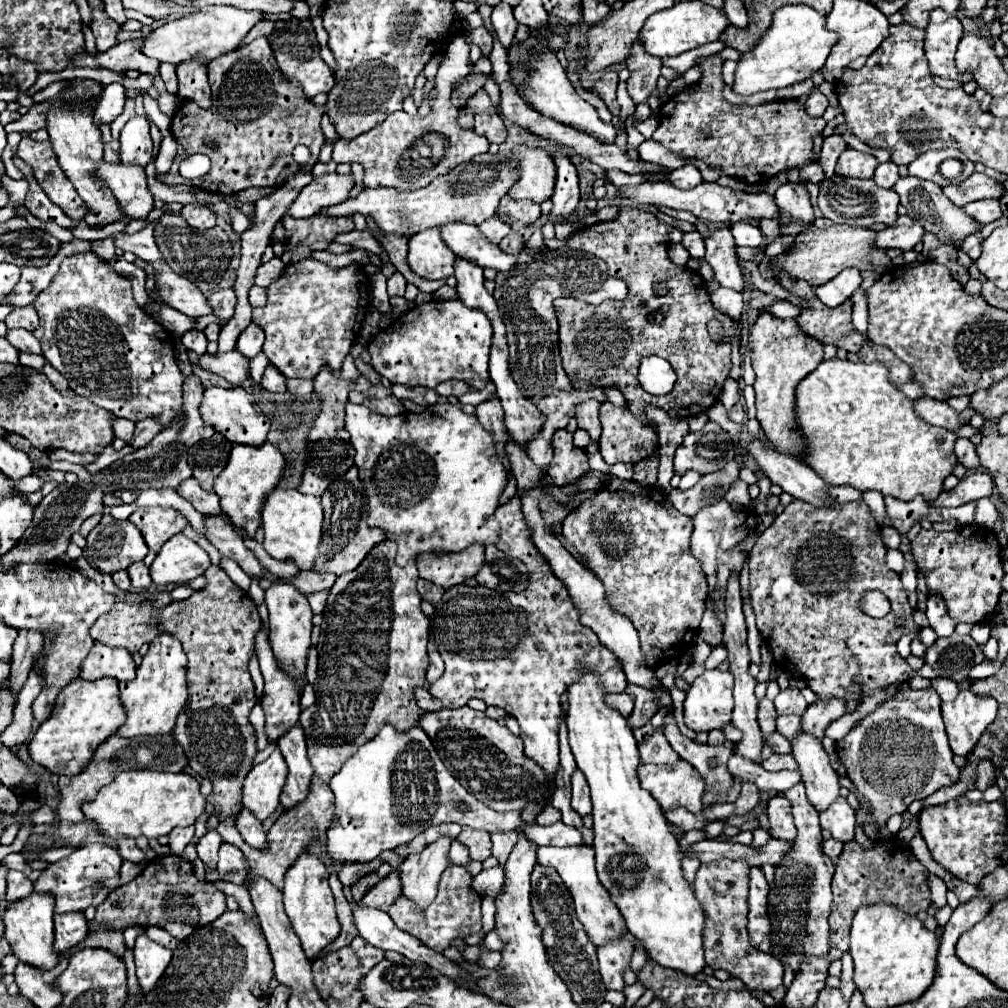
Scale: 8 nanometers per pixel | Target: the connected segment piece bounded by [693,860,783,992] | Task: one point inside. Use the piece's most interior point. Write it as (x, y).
(721, 887)

